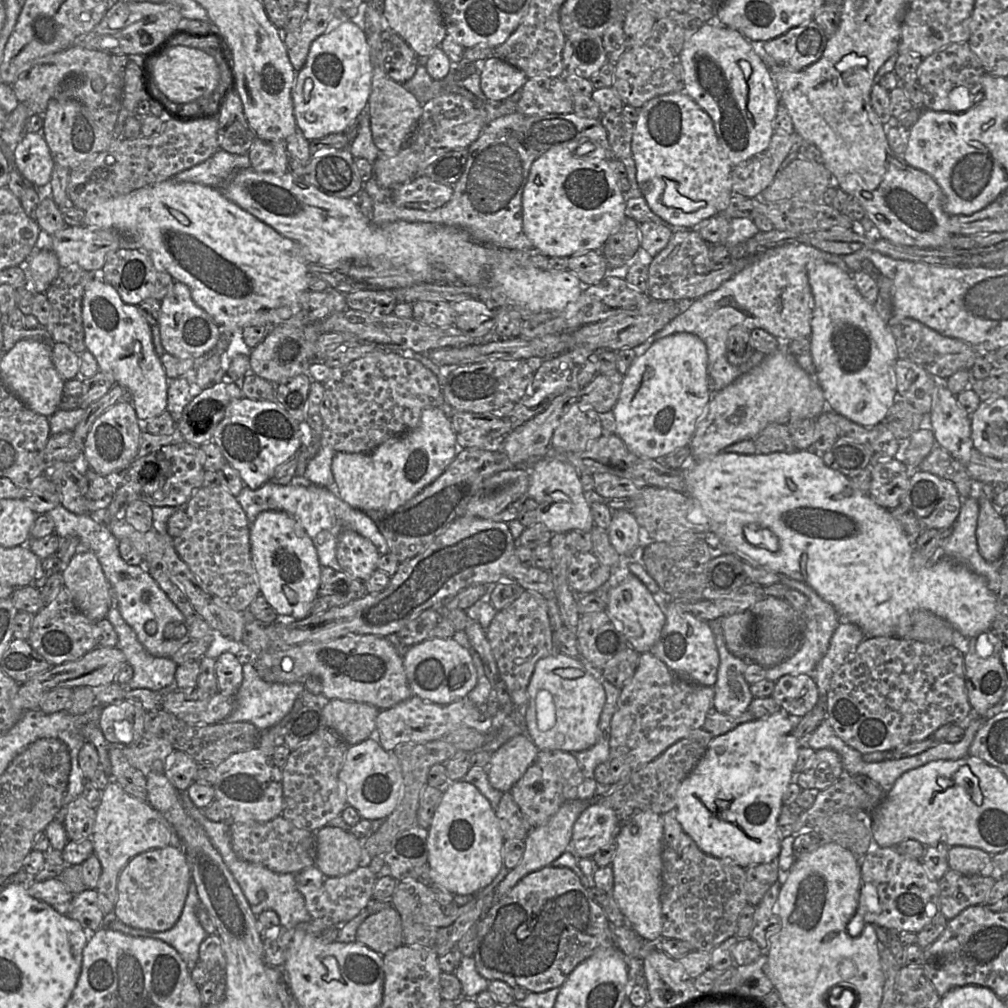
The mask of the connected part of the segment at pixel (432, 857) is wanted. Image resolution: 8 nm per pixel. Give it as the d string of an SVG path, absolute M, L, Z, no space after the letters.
M465 780L448 782L443 790L440 804L434 812L427 836L429 880L430 883L437 884L452 894L471 895L487 887L499 874L503 867L502 847L505 839L502 836L500 823L488 799L471 783Z

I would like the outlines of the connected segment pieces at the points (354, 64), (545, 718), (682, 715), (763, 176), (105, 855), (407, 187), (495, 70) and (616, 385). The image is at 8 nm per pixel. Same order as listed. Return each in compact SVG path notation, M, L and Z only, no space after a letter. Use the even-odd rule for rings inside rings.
M352 20L332 26L312 42L306 62L296 74L292 101L297 128L308 141L345 132L367 107L371 88L370 48L363 29ZM307 78L314 86L310 99L305 101L303 87ZM308 111L315 114L315 121L306 120Z
M553 653L537 662L528 685L527 735L539 751L588 750L597 742L605 702L603 685L585 669L583 660Z
M651 651L641 653L634 676L621 689L611 721L610 758L623 759L633 771L639 769L691 731L703 728L713 701L712 686L685 681Z
M795 131L788 135L774 133L765 150L733 166L733 193L746 198L758 197L773 181L792 146L800 140Z
M110 780L102 791L101 802L96 808L91 835L93 853L101 863L101 875L96 887L99 906L104 915L114 911L118 890L118 878L127 863L143 852L164 848L168 845L180 846L180 841L166 819L148 802L127 794L118 783Z
M421 175L393 189L395 204L412 209L434 210L450 201L454 189Z
M494 52L479 65L480 86L488 101L502 102L513 95L517 90L521 90L527 76L517 67L498 58Z
M617 370L597 374L581 389L577 401L591 406L599 414L611 411L618 400L623 378Z

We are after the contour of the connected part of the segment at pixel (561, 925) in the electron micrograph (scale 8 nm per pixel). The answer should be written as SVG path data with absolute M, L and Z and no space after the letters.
M547 866L522 878L477 922L473 953L476 969L489 982L500 980L512 988L521 987L533 993L560 988L581 962L601 949L614 948L610 926L602 907L592 900L571 869Z

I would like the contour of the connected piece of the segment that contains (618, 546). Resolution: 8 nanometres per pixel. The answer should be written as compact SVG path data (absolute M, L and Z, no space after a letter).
M627 509L612 511L607 533L611 544L621 556L629 556L640 543L641 528Z

